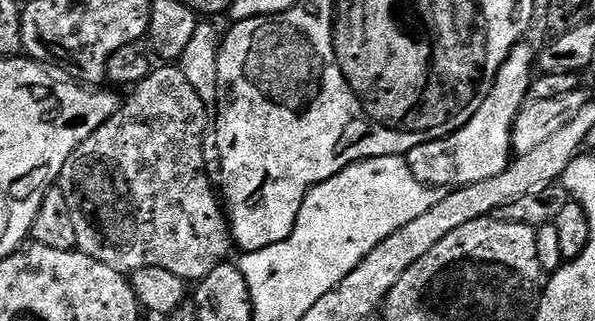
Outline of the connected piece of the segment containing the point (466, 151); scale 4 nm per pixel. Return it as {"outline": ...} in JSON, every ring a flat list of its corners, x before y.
{"outline":[[528,42,514,45,494,78,490,94,486,94,482,106,478,106,478,114,474,114,474,118,470,118,470,122,466,122,466,126,462,126,454,134,429,144,414,146,414,150,406,154,414,178,431,187,448,190,470,186,474,182,486,182,486,178,502,174,513,155,512,127,516,115,528,100,528,88,534,79,537,60,537,53,534,48,532,52]]}

